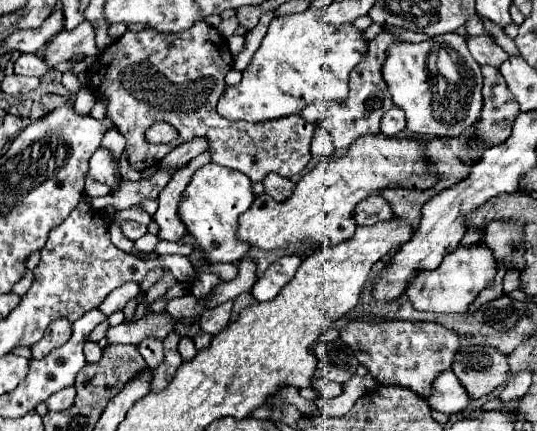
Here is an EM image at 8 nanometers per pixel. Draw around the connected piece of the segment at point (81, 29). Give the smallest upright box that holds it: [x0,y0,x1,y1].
[45,21,95,65]

